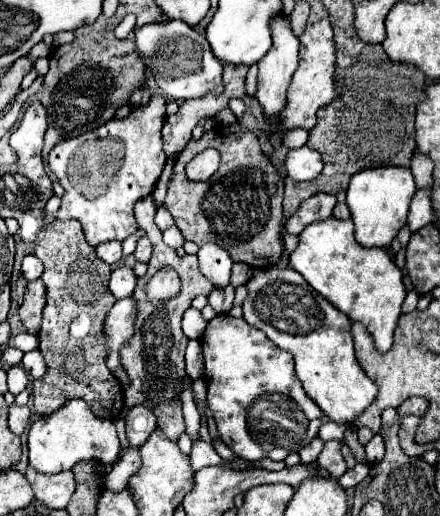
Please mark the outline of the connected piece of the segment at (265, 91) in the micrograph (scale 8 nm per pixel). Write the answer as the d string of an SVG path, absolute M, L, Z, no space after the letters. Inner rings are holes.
M278 16L278 20L274 20L274 24L270 24L272 28L272 48L270 52L266 52L266 56L258 62L258 86L256 86L256 100L262 106L262 112L266 116L268 122L268 130L270 130L270 144L282 142L284 140L284 128L282 128L282 110L286 106L286 88L290 84L290 78L294 74L294 70L298 68L298 38L292 34L290 30L290 22L284 16Z

